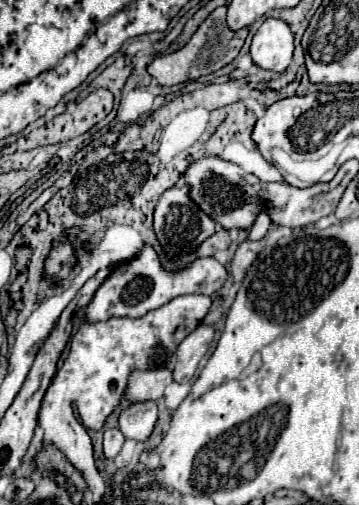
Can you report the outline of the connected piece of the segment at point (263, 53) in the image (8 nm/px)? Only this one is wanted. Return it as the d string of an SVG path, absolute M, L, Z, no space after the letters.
M268 17L252 37L250 57L252 61L268 71L282 73L290 61L294 51L294 37L290 27L282 19Z

